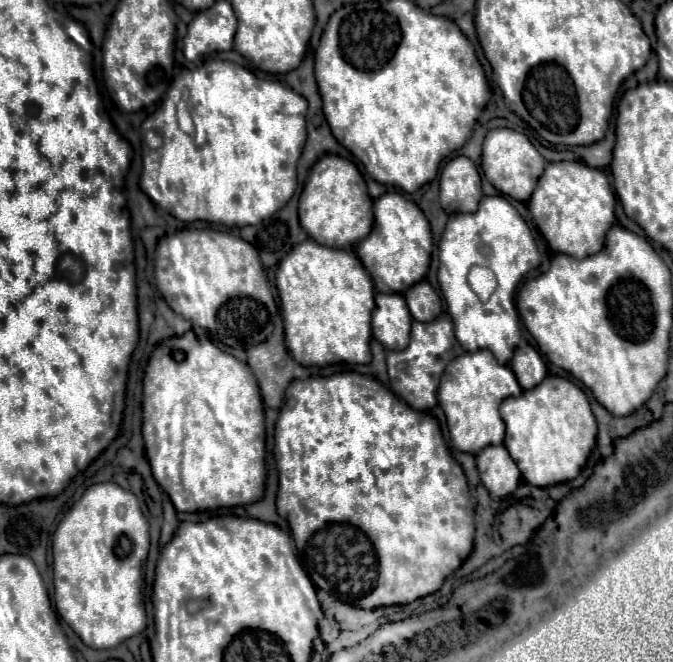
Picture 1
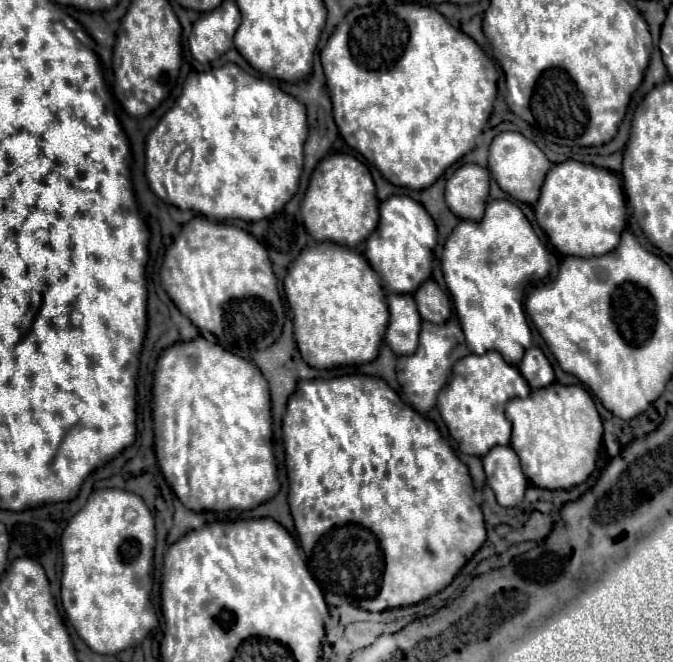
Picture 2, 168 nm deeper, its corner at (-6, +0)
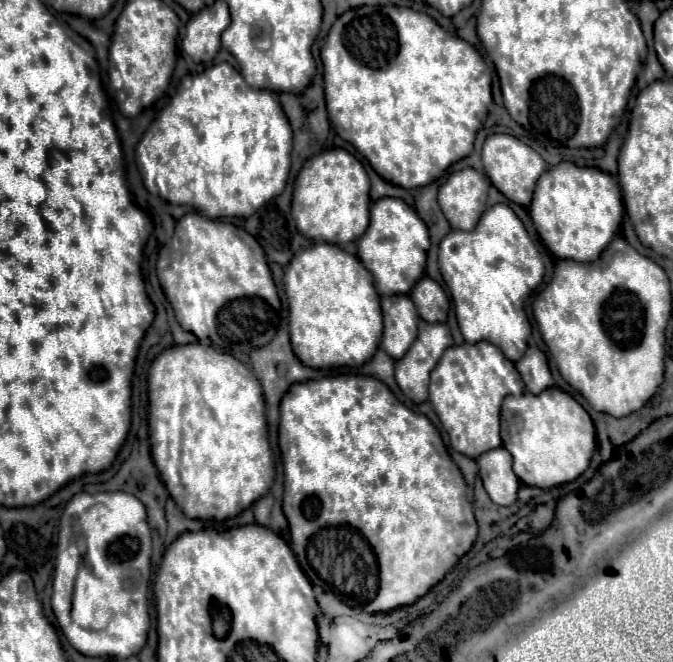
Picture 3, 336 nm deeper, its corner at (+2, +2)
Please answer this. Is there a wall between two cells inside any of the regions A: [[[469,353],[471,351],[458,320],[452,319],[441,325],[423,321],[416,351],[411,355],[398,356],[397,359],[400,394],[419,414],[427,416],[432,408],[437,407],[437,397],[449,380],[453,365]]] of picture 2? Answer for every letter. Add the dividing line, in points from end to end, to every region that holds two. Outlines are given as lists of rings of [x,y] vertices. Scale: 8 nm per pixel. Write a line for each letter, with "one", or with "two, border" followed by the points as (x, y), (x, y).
A: one

